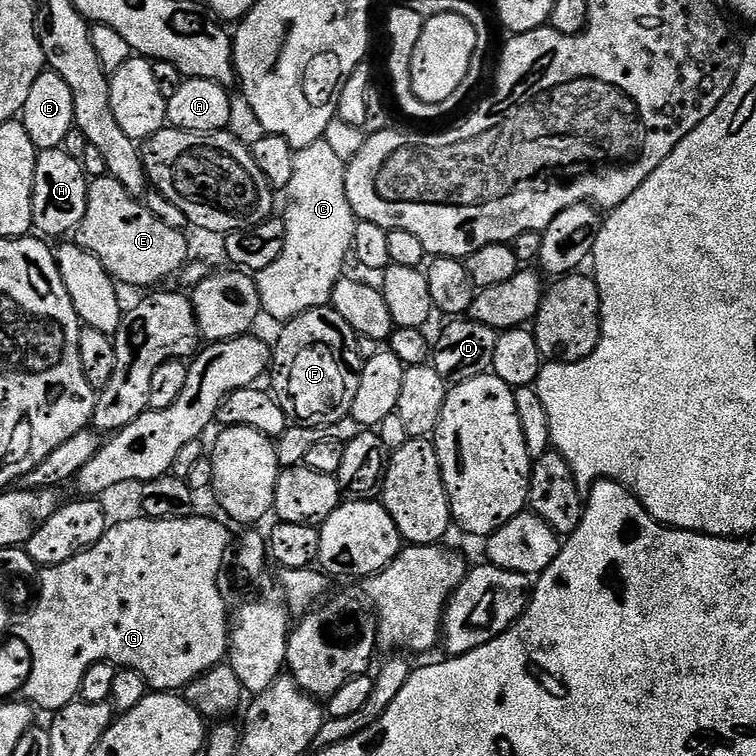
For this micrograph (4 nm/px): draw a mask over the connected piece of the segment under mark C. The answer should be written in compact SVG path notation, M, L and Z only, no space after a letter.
M315 140L296 153L294 178L290 178L286 189L288 209L282 213L286 226L282 254L254 276L261 309L279 322L293 320L306 310L325 307L332 299L334 286L345 275L344 263L350 260L358 223L346 198L345 167L345 160L338 158L324 140Z

